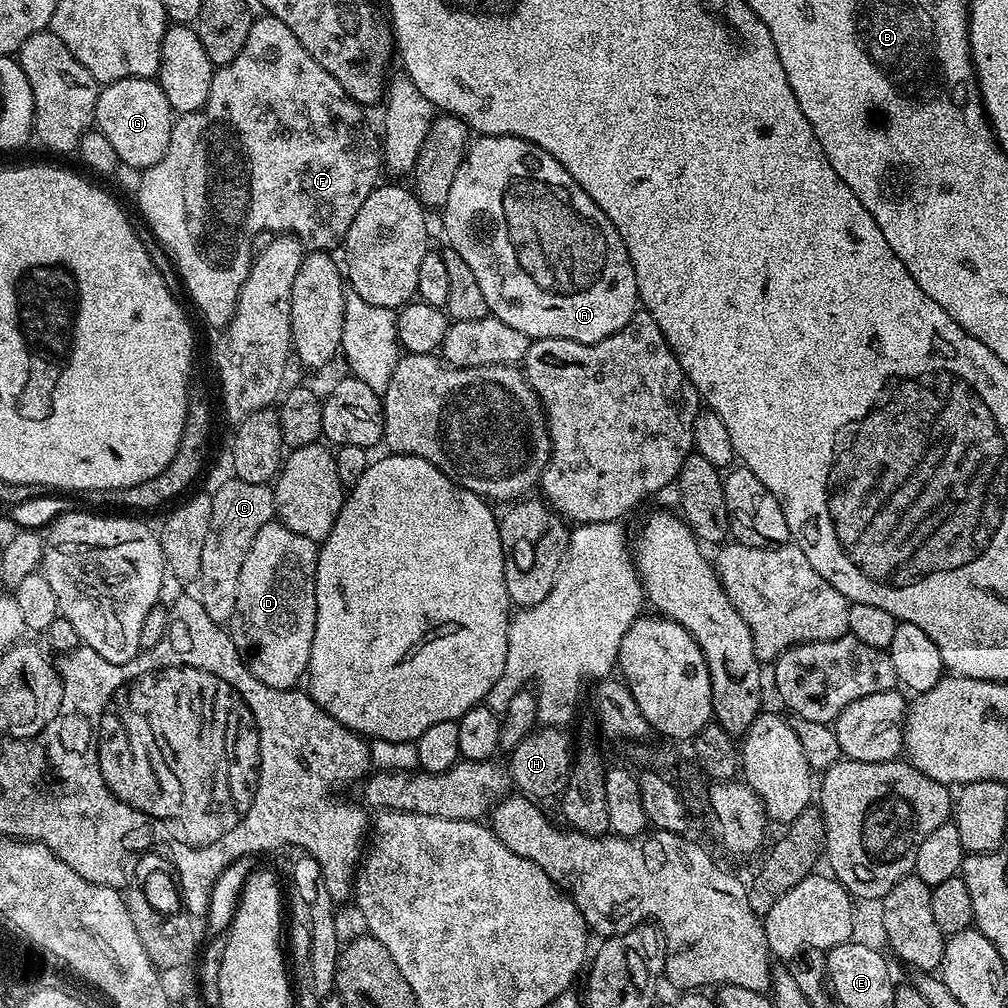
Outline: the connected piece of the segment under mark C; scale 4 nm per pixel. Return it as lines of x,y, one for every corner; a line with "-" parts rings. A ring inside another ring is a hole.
229,478
224,485
221,486
217,492
211,493
212,497
212,513
210,514
210,530
206,534
206,546
202,546
202,566
200,567
200,575
198,577
198,595
202,602
203,608
206,610
206,614
210,614
210,618
214,618
214,622
224,624
225,622
231,621
232,617
236,614
236,603
238,602
238,577
236,572
242,572
242,570
236,570
236,566
242,566
242,562
246,562
246,554
250,550
250,546
254,542
254,534
258,534
258,530
262,530
262,526
273,523
274,517
276,516
276,503
272,497
272,488
268,484
255,484
254,482
242,482
235,478

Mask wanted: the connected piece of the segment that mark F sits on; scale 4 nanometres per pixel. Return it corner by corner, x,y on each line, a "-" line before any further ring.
260,14
253,19
250,38
246,38
246,46
238,50
238,58
234,58
234,62
229,64
219,65
213,71
210,94
204,105
198,110
175,117
170,146
166,146
166,154
162,154
162,158
158,158
154,166
143,169
141,186
134,193
134,200
148,223
147,231
156,237
157,242
167,252
183,291
188,291
189,298
196,303
197,310
204,315
204,320
210,327
222,330
230,322
236,309
238,294
252,269
252,239
259,231
293,234
308,250
328,250
331,249
331,244
339,245
343,241
346,230
350,230
350,222
354,222
354,214
358,214
362,202
366,202
366,198
378,187
380,172
382,173
382,144
378,139
377,129
375,132
364,121
364,112
365,109
355,100
351,100
346,90
342,90
342,86
338,86
338,78
334,78
334,74
318,66
318,62
306,50
306,46
302,46
302,42
294,38
294,30
290,30
286,22
267,14

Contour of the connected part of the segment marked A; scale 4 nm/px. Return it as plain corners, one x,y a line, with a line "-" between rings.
477,135
469,143
462,166
458,166
458,174
454,174
454,186
450,186
450,198
446,198
442,215
446,225
447,243
455,252
462,254
466,266
470,266
478,287
486,298
489,313
506,322
506,326
514,326
514,330
522,330
522,334
526,334
532,340
566,338
583,344
602,342
602,338
610,338
610,334
622,330
622,326
626,326
626,322
630,322
630,318
638,310
640,295
634,266
612,220
606,218
606,214
602,214
594,198
590,198
590,194
586,194
586,190
582,190
582,186
578,186
578,182
570,178
567,170
553,156
546,154
546,150
542,150
537,144
531,144
529,140
523,140
520,136

